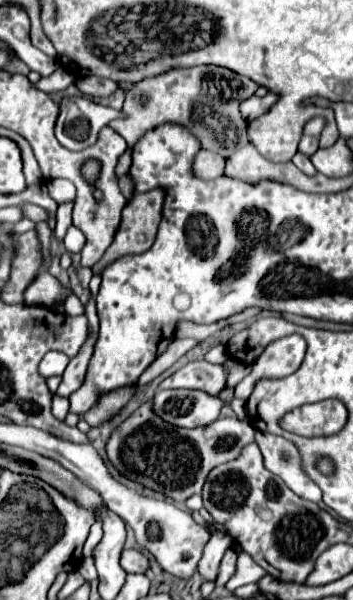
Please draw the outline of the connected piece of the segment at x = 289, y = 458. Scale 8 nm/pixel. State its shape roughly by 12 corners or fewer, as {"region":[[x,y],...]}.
{"region":[[255,433],[265,467],[295,495],[319,503],[299,453],[279,435]]}

